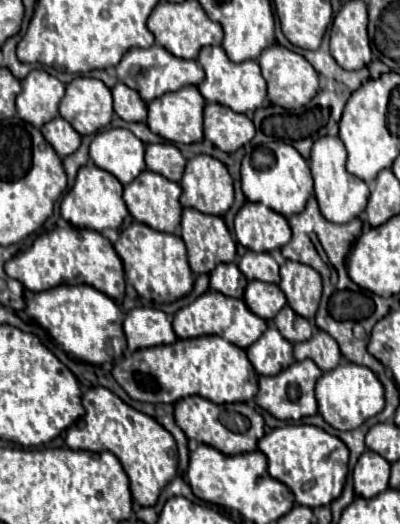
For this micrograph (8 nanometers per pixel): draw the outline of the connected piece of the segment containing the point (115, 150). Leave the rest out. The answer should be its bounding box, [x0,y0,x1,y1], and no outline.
[90,129,146,185]

